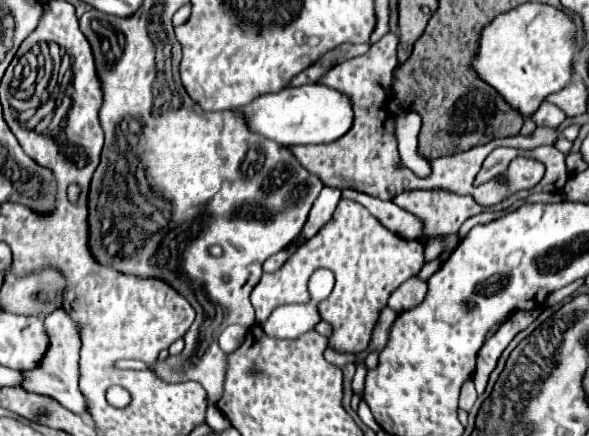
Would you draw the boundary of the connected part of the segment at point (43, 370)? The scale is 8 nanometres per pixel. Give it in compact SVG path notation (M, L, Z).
M58 309L44 317L44 331L48 335L48 349L44 359L36 369L20 371L22 373L22 387L30 393L40 393L46 397L52 397L60 401L66 409L84 415L86 413L86 401L78 389L78 349L80 349L80 337L78 337L78 327L76 323L64 313L64 309Z

